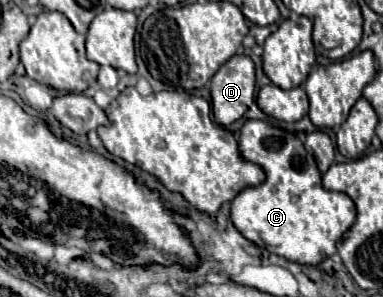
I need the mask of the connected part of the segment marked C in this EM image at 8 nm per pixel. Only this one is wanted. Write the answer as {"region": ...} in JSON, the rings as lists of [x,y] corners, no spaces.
{"region":[[[247,120],[241,128],[241,140],[239,150],[245,160],[259,164],[265,170],[267,180],[255,188],[247,188],[231,202],[231,222],[235,228],[253,244],[259,248],[265,248],[273,254],[279,254],[291,262],[303,264],[303,266],[317,266],[325,258],[333,256],[337,252],[337,242],[343,238],[343,234],[353,226],[357,208],[353,200],[347,194],[325,190],[321,184],[321,174],[317,170],[317,164],[313,162],[313,156],[305,150],[303,142],[281,128],[271,126],[269,122],[259,120]]]}

